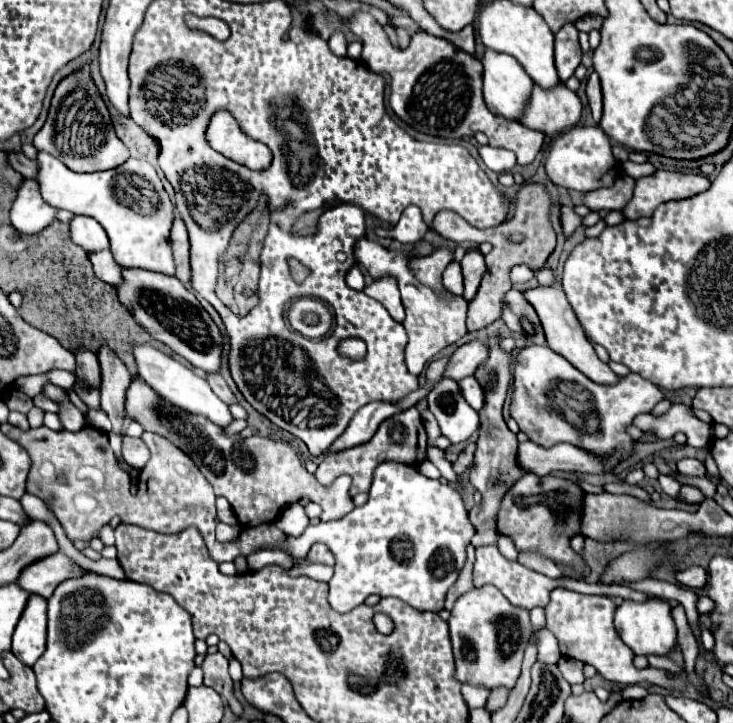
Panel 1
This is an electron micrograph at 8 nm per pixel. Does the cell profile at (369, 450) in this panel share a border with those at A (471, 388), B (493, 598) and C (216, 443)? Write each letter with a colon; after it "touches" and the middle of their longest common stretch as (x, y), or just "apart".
A: apart
B: apart
C: touches (334, 481)

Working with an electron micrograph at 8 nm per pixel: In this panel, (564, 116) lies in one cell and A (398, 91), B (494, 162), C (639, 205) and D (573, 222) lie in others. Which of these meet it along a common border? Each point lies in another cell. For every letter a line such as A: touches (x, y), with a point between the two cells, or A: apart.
A: touches (531, 128)
B: apart
C: apart
D: apart

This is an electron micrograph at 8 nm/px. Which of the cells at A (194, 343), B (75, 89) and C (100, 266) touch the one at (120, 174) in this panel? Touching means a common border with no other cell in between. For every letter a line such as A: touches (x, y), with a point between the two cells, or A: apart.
A: touches (148, 269)
B: touches (78, 171)
C: touches (114, 259)

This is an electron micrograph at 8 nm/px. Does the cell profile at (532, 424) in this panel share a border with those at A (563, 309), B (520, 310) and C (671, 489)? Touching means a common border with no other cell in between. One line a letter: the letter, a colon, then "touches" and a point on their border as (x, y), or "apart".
A: touches (579, 369)
B: touches (536, 344)
C: apart

